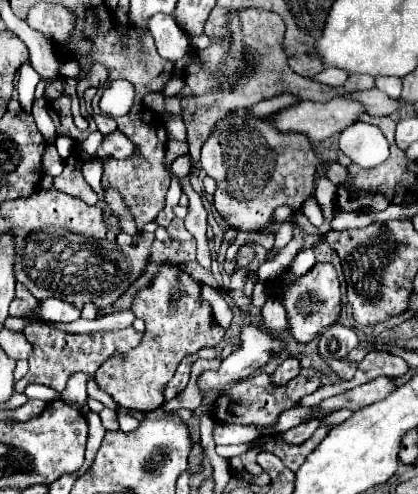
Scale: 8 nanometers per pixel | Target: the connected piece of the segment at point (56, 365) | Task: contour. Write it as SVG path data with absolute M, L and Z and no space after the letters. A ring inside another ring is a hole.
M44 323L28 325L24 329L24 335L34 345L34 353L28 359L28 363L30 363L28 373L20 381L16 381L18 393L24 393L26 385L30 385L30 383L42 383L42 385L54 387L58 391L64 391L66 381L72 373L82 371L82 373L94 375L108 357L118 353L118 347L120 347L120 353L128 353L130 349L138 346L142 339L142 333L137 332L133 327L117 331L94 331L91 334L72 334L50 329Z

